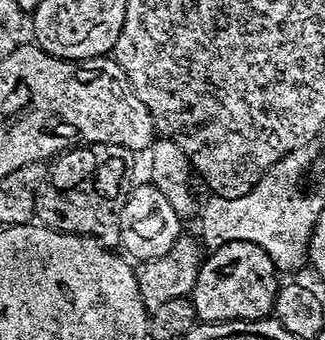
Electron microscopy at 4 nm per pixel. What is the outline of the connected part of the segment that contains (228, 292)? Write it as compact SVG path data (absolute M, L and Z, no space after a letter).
M227 242L212 249L201 261L199 278L191 293L198 317L205 322L266 319L277 297L276 271L270 256L251 242Z

